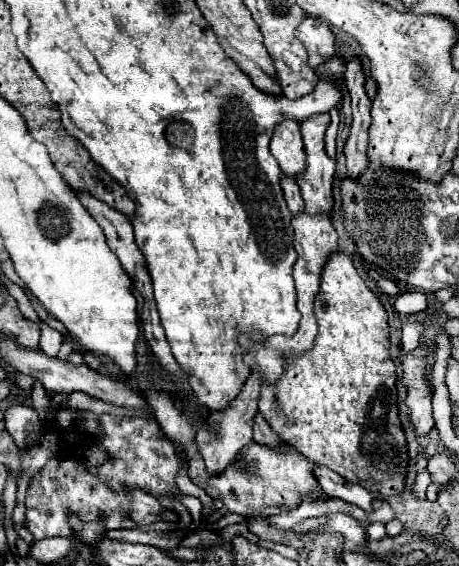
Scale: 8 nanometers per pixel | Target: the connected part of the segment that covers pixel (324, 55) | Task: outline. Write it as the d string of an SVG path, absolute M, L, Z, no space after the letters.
M305 17L305 21L297 27L297 39L303 41L309 53L309 65L317 67L337 55L335 51L335 37L329 31L327 23L315 17Z

